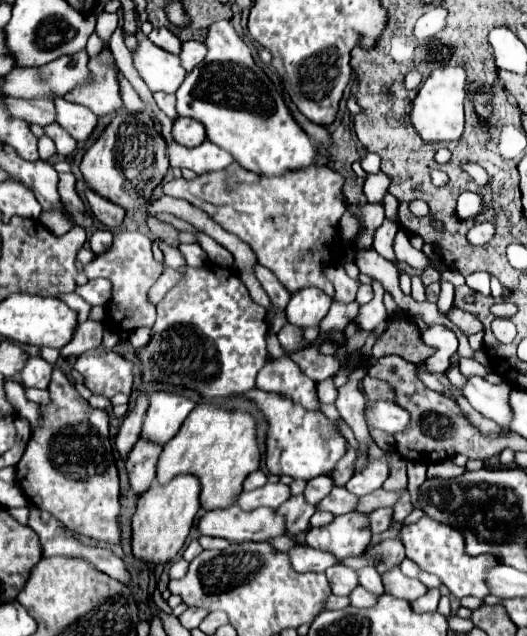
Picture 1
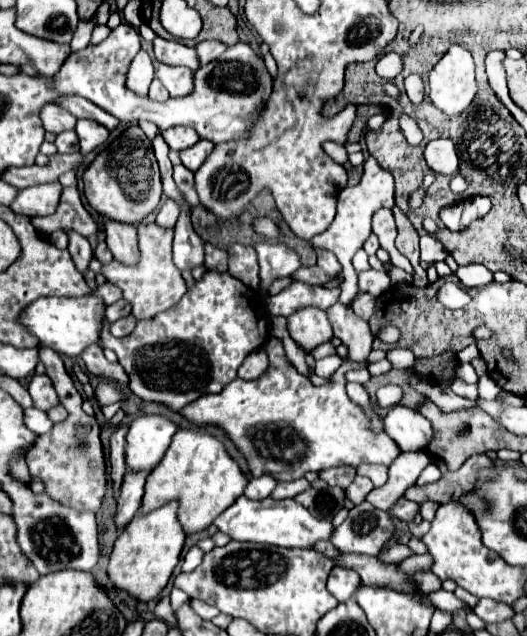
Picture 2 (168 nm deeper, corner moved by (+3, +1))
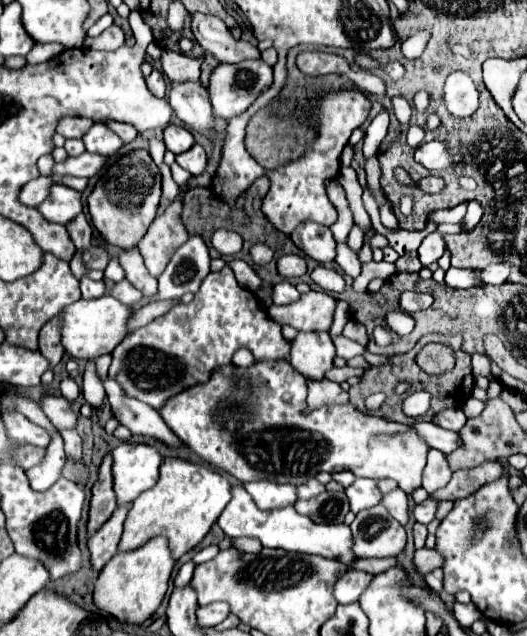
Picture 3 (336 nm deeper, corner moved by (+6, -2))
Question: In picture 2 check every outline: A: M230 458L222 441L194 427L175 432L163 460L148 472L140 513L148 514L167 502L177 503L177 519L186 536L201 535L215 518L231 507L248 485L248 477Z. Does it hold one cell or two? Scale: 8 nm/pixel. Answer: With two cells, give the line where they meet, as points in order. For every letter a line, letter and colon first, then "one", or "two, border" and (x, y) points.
A: one

